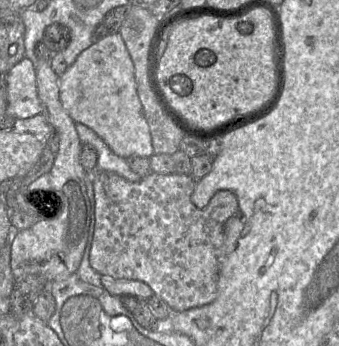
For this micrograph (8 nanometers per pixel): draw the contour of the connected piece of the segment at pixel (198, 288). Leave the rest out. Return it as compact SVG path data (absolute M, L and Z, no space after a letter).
M97 171L93 180L95 196L95 223L94 233L89 254L91 267L100 275L111 276L115 279L138 280L146 283L153 294L164 300L173 312L181 312L191 308L201 307L214 301L217 295L217 280L219 273L221 248L224 243L225 224L227 220L238 212L238 200L230 190L220 190L211 198L203 209L198 208L192 202L191 196L195 189L196 180L188 174L158 174L150 173L138 182L131 182L118 174L110 171Z

